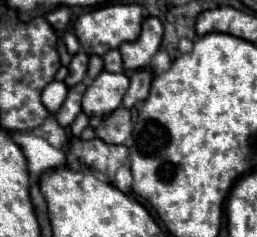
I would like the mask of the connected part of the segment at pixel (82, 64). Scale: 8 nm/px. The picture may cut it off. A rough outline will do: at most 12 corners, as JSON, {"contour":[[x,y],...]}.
{"contour":[[87,54],[71,58],[65,84],[71,88],[85,78]]}

